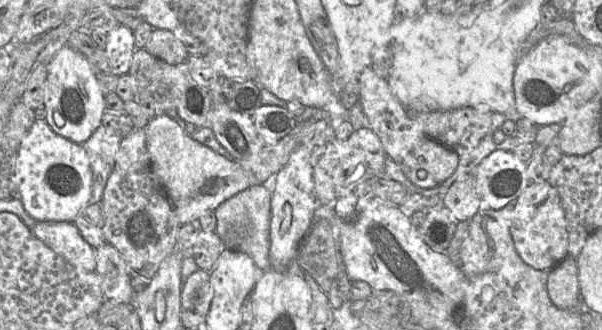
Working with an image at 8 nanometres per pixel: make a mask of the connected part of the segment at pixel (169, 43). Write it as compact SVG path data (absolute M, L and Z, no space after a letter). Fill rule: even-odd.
M153 29L145 49L169 64L183 63L188 57L183 43L167 29Z

